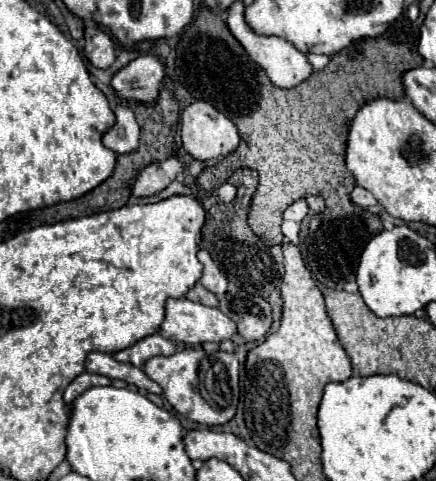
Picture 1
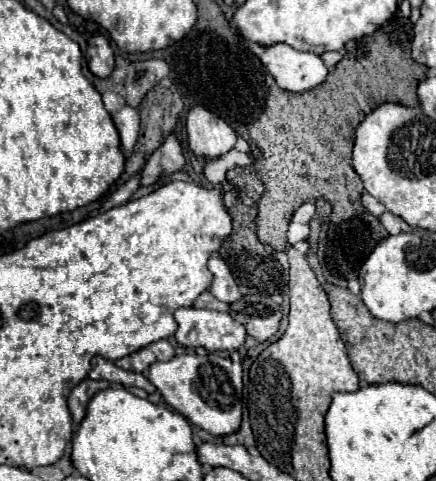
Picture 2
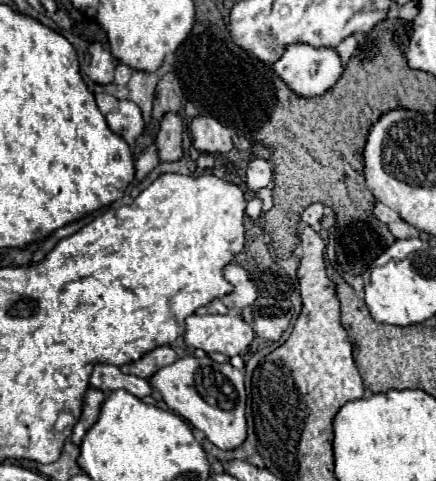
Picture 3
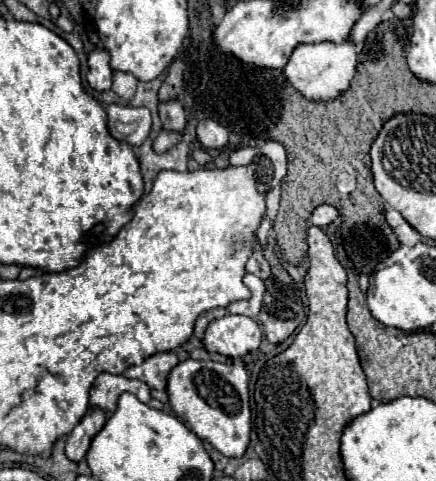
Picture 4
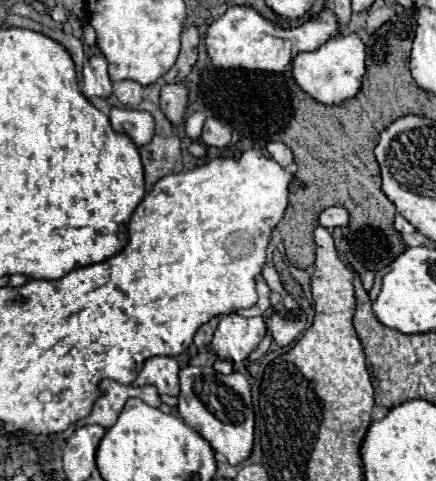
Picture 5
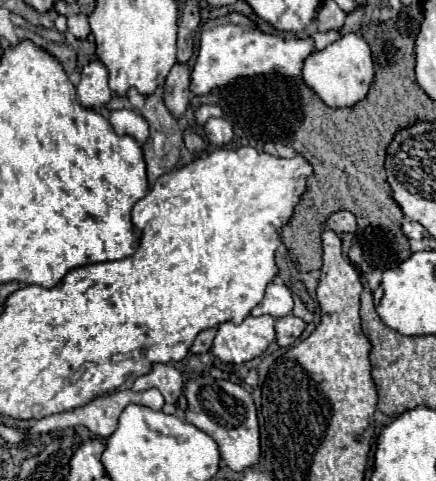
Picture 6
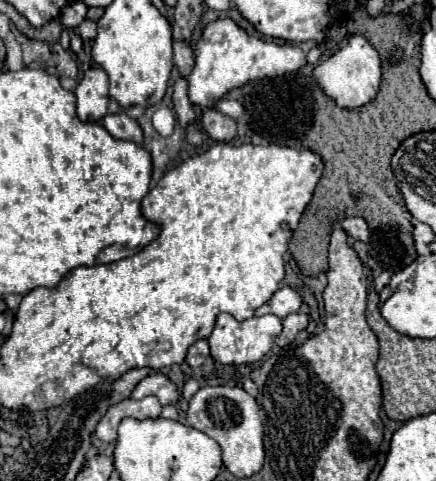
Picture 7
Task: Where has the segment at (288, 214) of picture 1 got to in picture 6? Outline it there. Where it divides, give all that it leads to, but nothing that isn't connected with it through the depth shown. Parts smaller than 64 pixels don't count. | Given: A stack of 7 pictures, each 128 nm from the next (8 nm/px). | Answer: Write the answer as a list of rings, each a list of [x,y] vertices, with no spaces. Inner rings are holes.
[[[340,210],[340,212],[334,212],[330,218],[328,218],[328,228],[334,230],[334,232],[356,232],[358,228],[358,222],[356,222],[356,216],[352,212],[346,212],[346,210]]]

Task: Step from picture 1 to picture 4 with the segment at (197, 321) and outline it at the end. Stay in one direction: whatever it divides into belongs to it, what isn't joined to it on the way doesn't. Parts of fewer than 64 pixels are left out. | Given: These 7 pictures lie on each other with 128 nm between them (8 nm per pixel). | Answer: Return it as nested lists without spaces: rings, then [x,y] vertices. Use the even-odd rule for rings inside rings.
[[[226,314],[206,328],[204,348],[210,354],[222,354],[226,358],[240,358],[260,346],[262,328],[248,316]]]

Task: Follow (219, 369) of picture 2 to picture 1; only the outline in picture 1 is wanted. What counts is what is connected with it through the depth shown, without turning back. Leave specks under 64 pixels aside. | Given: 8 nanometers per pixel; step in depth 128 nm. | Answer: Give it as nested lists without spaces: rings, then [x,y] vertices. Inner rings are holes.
[[[184,348],[172,356],[154,356],[142,370],[162,386],[166,400],[182,416],[202,426],[222,426],[236,414],[238,404],[238,358],[228,352],[206,354],[202,348]]]

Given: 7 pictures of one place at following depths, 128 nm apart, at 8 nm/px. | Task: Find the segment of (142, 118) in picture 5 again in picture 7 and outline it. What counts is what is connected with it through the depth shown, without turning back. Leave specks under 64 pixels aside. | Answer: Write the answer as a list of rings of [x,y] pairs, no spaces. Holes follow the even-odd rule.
[[[124,112],[120,114],[106,114],[102,118],[102,126],[120,140],[130,140],[134,144],[142,144],[142,128],[136,120],[128,118]]]

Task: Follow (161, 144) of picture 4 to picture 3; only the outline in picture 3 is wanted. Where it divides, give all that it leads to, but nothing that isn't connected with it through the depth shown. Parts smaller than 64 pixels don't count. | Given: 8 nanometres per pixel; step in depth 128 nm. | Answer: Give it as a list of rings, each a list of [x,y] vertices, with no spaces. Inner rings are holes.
[[[152,142],[150,146],[144,148],[144,152],[138,156],[136,160],[136,178],[142,180],[152,168],[156,168],[160,164],[160,158],[158,158],[158,148],[156,148],[156,142]]]

